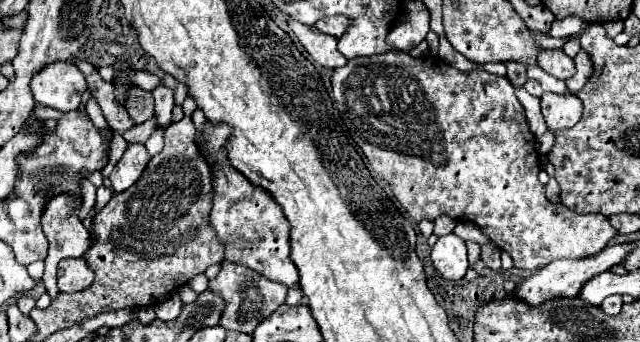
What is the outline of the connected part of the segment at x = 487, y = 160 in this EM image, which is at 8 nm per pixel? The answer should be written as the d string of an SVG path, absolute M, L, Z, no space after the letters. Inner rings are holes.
M387 51L381 55L371 55L371 57L357 57L347 61L345 67L339 67L333 71L331 77L331 85L333 85L333 97L337 103L337 109L341 113L341 117L345 119L345 125L351 129L355 143L361 147L363 155L368 161L371 171L382 177L391 185L393 183L393 195L397 197L397 201L405 207L405 211L411 215L413 221L421 221L421 219L429 219L435 221L439 215L449 215L453 219L463 219L463 221L471 221L475 223L499 249L505 249L515 267L523 269L523 271L537 271L557 259L581 259L581 257L589 257L599 253L615 235L617 231L609 225L609 219L605 215L579 215L573 213L571 209L563 207L563 205L555 205L545 197L545 187L539 183L537 173L539 173L539 153L535 149L537 139L535 135L529 131L529 125L525 121L525 111L521 107L521 103L511 87L511 81L507 77L497 77L485 71L471 71L467 75L459 73L457 69L449 67L441 57L437 55L427 55L427 57L411 57L409 53L403 51Z

